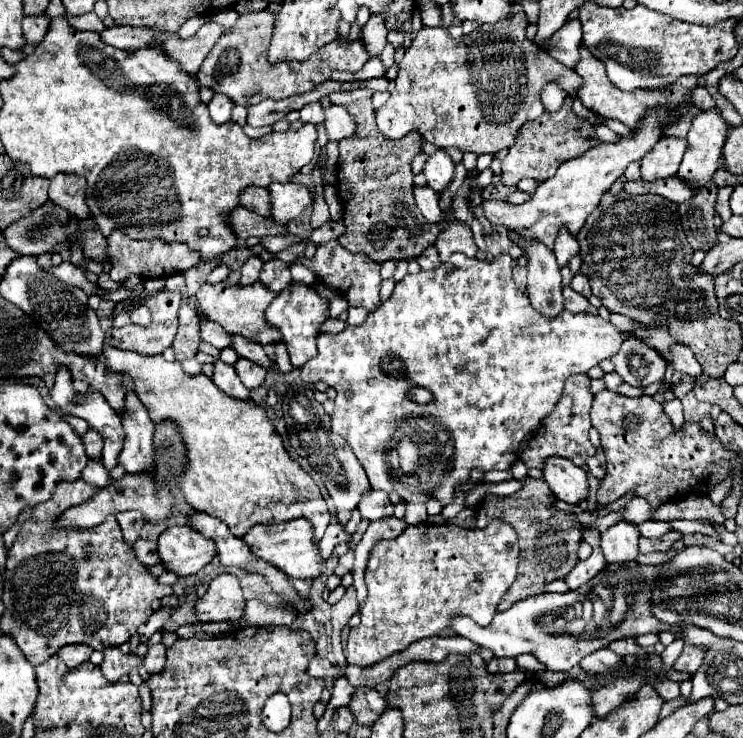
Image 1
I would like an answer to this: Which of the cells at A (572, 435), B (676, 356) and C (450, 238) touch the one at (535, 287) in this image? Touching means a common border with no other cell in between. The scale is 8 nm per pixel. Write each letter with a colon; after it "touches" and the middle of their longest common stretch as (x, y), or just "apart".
A: apart
B: touches (541, 313)
C: apart

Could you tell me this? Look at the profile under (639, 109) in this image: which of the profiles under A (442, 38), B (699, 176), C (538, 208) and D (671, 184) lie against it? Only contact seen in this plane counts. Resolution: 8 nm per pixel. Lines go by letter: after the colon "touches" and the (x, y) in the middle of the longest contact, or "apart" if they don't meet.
A: touches (582, 79)
B: touches (692, 122)
C: touches (644, 114)
D: apart

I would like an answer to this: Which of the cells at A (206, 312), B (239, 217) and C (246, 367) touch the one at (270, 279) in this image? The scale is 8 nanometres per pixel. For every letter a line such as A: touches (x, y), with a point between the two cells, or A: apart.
A: touches (266, 288)
B: apart
C: apart

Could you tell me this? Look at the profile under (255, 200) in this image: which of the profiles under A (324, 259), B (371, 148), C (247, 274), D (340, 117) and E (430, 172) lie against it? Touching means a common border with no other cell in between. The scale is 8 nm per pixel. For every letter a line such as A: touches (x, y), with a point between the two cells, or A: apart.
A: apart
B: apart
C: apart
D: apart
E: apart

